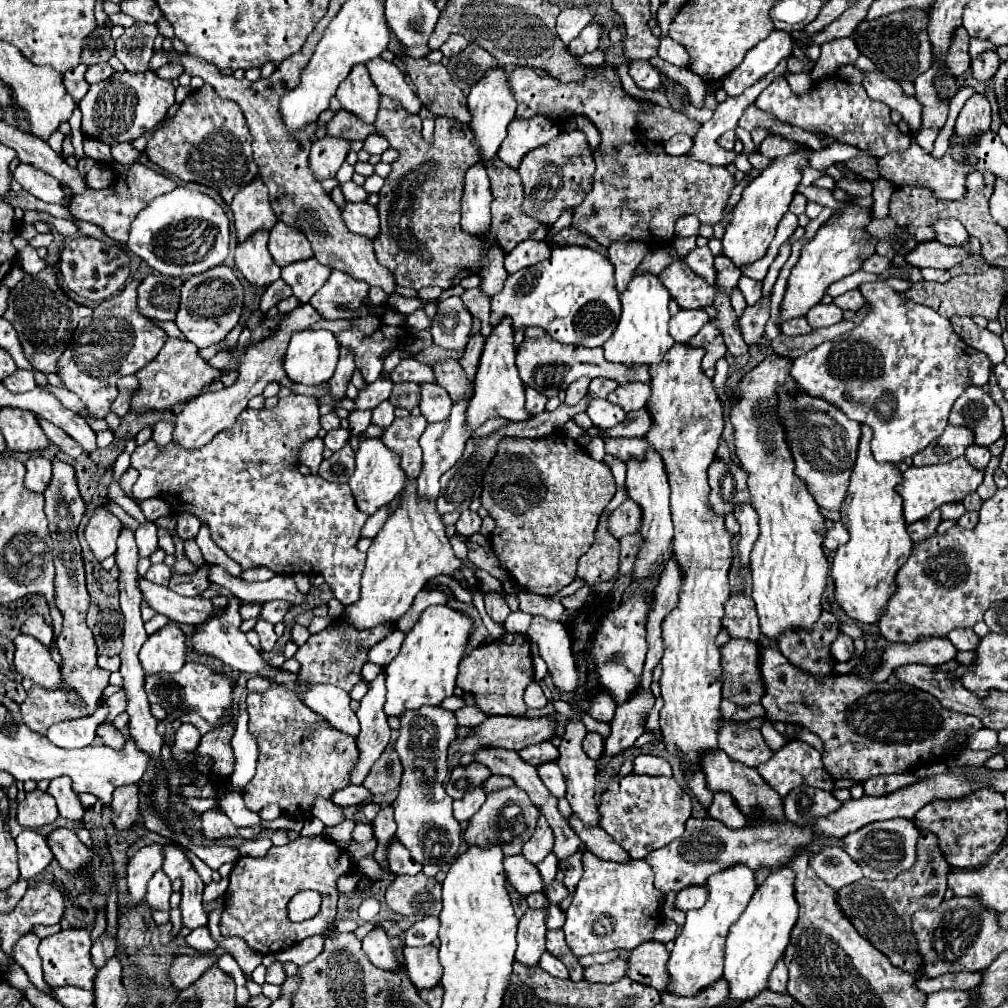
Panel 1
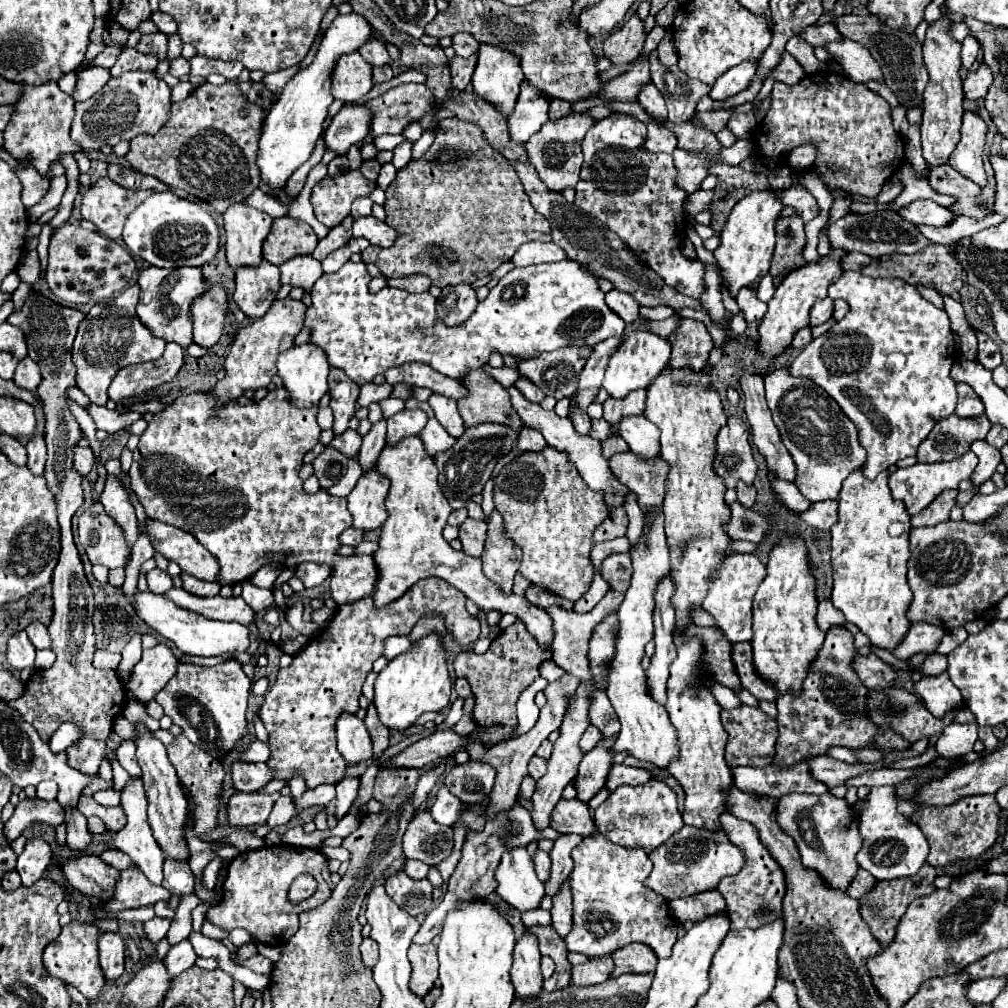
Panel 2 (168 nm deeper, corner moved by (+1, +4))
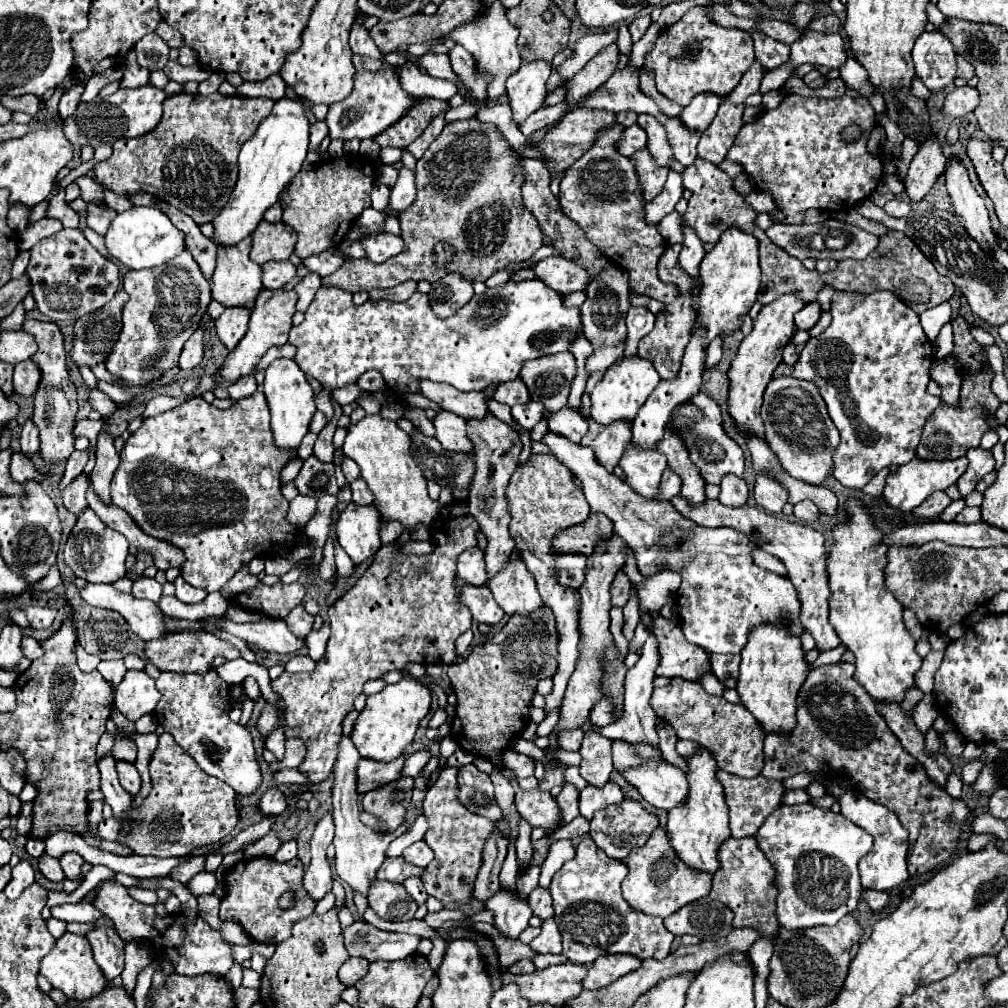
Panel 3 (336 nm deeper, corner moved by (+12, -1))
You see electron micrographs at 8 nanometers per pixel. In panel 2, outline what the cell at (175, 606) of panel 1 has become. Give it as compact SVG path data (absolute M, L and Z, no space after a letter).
M172 588L164 596L172 600L176 606L182 606L184 610L192 610L196 614L204 614L204 618L212 620L224 620L224 622L236 620L250 624L256 618L254 610L242 598L222 598L222 596L202 598L188 594L184 588Z

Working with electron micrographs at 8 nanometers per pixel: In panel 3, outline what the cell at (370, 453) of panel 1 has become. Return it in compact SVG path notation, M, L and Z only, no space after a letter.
M349 503L337 523L339 543L355 565L369 565L381 547L379 511Z

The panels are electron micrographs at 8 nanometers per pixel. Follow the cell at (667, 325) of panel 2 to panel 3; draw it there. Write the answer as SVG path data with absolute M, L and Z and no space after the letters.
M621 343L621 347L601 347L601 351L595 349L595 353L589 357L587 361L587 369L593 373L597 369L607 369L609 365L613 365L617 359L623 357L623 349L625 343Z

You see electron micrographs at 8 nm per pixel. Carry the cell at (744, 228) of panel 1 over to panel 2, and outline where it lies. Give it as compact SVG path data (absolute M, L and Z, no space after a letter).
M756 190L746 194L730 212L722 232L720 232L720 246L714 250L714 258L718 266L724 270L726 284L732 296L738 294L742 286L756 288L758 280L768 272L772 254L774 254L774 226L780 218L780 210L784 208L782 200L778 198L776 190Z

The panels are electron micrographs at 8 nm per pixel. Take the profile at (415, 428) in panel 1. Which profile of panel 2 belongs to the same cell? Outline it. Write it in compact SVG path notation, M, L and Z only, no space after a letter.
M402 410L402 412L394 414L392 418L388 418L386 444L394 446L402 438L418 436L420 430L426 426L426 422L428 422L428 416L422 410Z

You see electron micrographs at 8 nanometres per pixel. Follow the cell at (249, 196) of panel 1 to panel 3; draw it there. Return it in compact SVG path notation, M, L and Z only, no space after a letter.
M249 239L237 247L217 251L217 267L213 273L213 299L225 307L255 307L255 297L263 289L261 267L249 259Z

